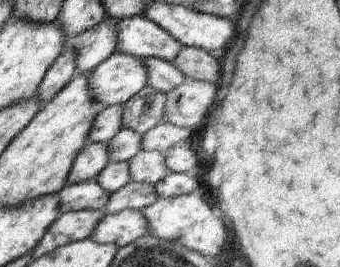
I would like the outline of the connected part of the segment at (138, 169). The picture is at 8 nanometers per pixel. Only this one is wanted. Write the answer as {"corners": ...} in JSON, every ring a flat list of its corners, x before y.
{"corners":[[139,150,128,161,131,182,141,182,154,186,172,171,165,165,162,152]]}

